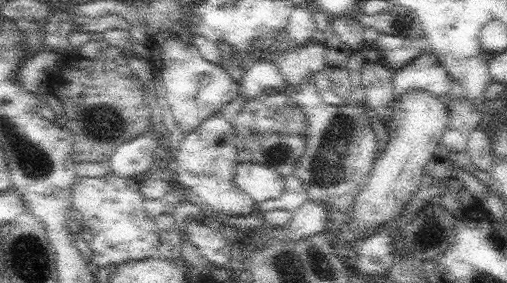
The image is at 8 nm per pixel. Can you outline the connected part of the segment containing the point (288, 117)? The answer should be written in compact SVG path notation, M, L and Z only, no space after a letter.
M282 90L268 94L263 92L249 99L241 108L234 126L240 141L253 155L251 162L273 167L284 177L295 173L307 149L308 119L291 91Z

